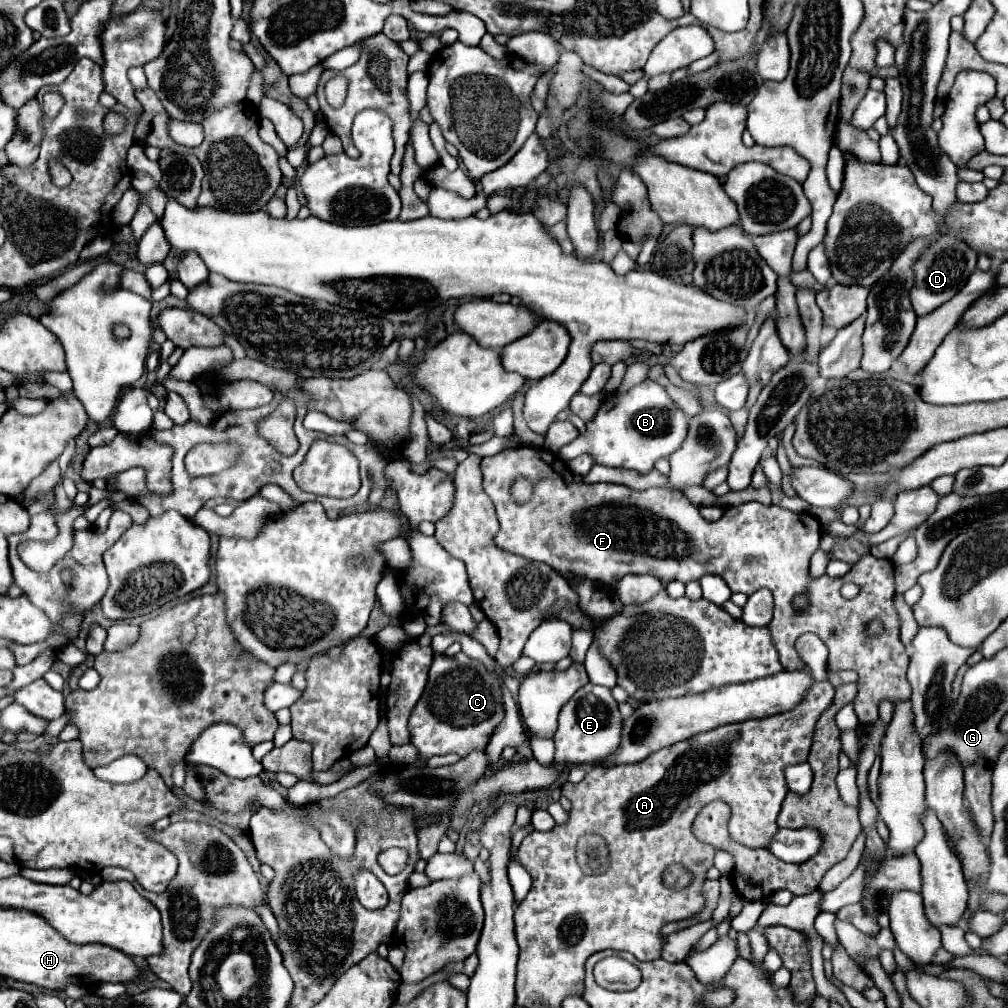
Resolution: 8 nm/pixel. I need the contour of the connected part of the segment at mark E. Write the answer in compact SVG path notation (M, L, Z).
M586 684L580 688L560 710L558 728L554 732L556 756L554 760L560 764L594 764L612 754L620 744L622 732L622 716L618 712L618 702L612 698L610 688Z

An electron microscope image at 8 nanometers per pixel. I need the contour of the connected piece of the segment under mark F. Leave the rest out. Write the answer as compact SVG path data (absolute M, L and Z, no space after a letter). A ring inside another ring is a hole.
M516 448L504 450L496 456L482 458L482 474L484 474L484 490L492 498L498 508L500 532L496 534L496 546L508 550L512 554L520 554L524 558L544 562L558 570L562 576L572 578L590 578L606 588L614 588L616 582L624 574L652 574L660 582L668 584L672 580L690 582L698 580L704 574L718 574L726 580L732 592L742 592L746 596L754 594L760 588L768 588L774 597L774 614L768 625L774 644L780 652L780 662L784 670L804 670L806 664L798 658L794 642L798 636L812 632L816 634L826 648L830 650L826 670L838 672L854 670L858 678L858 694L854 698L854 710L862 724L872 724L878 720L878 706L882 700L888 702L904 702L910 700L912 688L908 686L906 670L908 670L908 654L904 644L900 642L900 620L894 608L894 566L888 560L878 560L872 554L866 554L860 562L852 566L846 576L830 578L820 576L812 578L808 572L810 556L820 546L820 522L812 518L808 512L798 514L792 510L778 508L774 504L764 506L760 502L746 502L740 506L728 506L718 522L706 522L700 516L700 508L694 506L684 494L668 488L648 488L642 492L630 490L620 484L578 484L574 482L572 472L566 468L558 456L550 450L536 448ZM524 476L532 480L534 492L526 504L516 504L510 486L512 482ZM844 582L854 582L860 586L860 594L854 600L846 600L840 596L840 588ZM804 594L808 598L806 610L794 606L794 598ZM872 620L882 622L882 632L876 636L868 636L866 626Z

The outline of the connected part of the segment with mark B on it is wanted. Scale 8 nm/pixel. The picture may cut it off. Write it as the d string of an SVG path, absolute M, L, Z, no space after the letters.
M644 380L630 392L616 396L614 400L606 400L596 418L586 424L586 432L582 432L570 444L562 446L558 456L562 460L572 460L576 456L588 454L594 458L596 464L602 466L650 472L656 460L670 456L682 444L686 430L688 418L668 398L666 390L652 380Z

